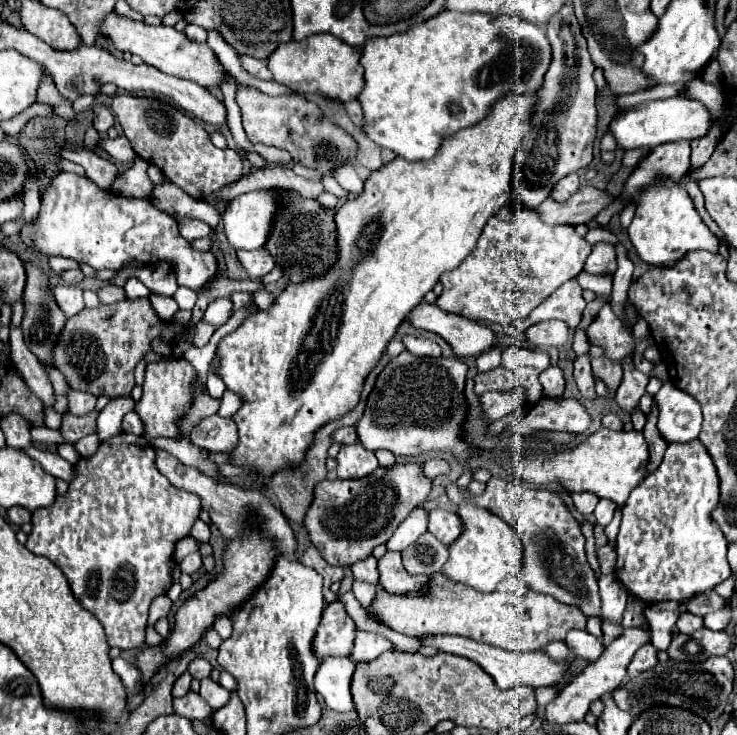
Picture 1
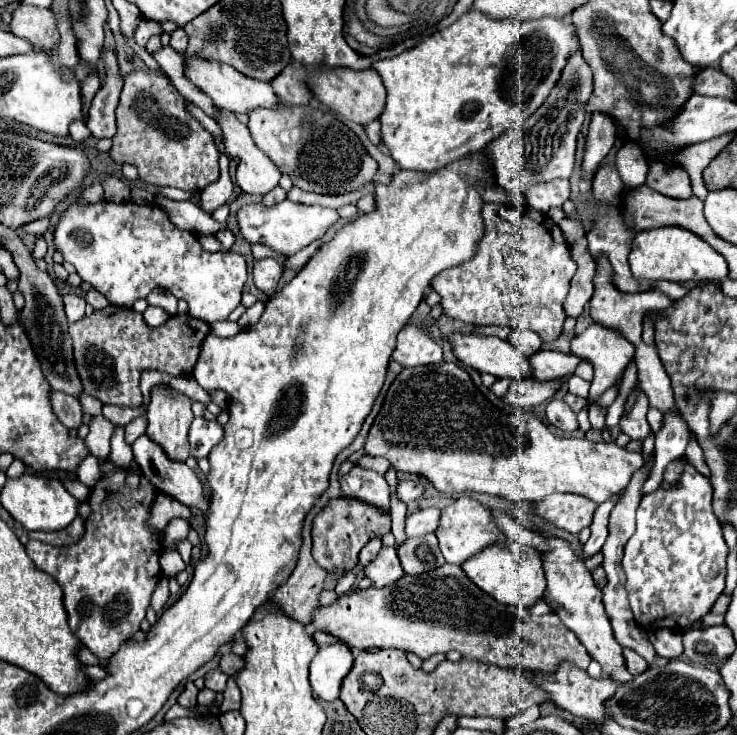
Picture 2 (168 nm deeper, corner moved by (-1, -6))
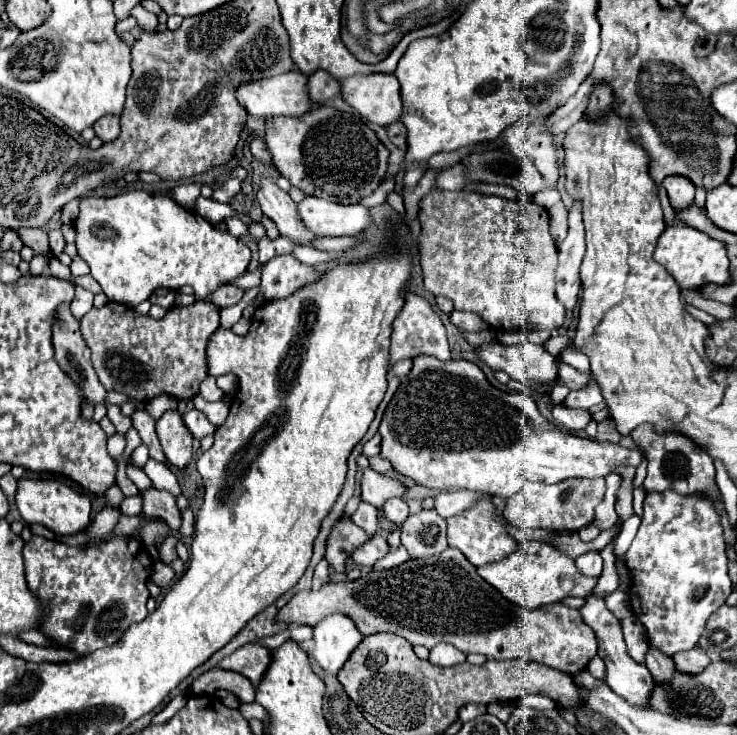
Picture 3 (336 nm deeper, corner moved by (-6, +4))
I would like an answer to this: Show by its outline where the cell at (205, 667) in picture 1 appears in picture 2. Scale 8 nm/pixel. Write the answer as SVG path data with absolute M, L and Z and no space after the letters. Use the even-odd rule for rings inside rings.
M212 669L212 671L208 671L208 673L204 675L204 683L206 683L206 687L212 689L212 691L224 691L226 679L228 679L228 675L222 673L222 671L218 671L218 669Z

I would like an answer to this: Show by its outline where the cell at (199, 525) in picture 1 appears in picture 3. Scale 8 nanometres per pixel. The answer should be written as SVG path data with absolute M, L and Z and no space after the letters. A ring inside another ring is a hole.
M149 459L145 463L143 471L149 475L149 479L153 481L153 487L155 489L167 489L173 495L179 495L181 493L179 483L177 483L177 477L171 473L171 469L165 463L159 463L155 459Z

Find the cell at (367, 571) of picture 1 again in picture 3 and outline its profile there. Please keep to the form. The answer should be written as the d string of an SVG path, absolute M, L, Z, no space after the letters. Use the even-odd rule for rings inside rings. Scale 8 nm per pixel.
M361 501L359 507L357 507L357 511L355 511L353 515L349 515L349 519L351 519L355 525L363 527L369 535L377 533L377 509L375 509L373 505Z

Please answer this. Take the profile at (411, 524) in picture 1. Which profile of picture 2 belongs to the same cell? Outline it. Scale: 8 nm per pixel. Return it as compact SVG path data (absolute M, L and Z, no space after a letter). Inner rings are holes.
M428 507L428 509L420 509L412 515L406 517L406 539L412 537L422 537L426 533L432 533L438 527L438 517L440 517L440 509L438 507Z

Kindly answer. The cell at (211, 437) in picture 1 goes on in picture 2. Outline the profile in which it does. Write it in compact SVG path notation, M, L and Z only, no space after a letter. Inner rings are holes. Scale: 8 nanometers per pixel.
M196 417L190 425L190 455L196 459L208 457L212 447L222 441L224 427L216 421L208 421L204 417Z

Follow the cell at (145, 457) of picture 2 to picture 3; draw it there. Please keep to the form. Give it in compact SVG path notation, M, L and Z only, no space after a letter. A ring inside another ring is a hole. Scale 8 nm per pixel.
M135 411L135 415L131 415L131 421L133 421L133 427L137 429L141 441L149 447L149 457L153 457L161 463L167 463L163 449L161 449L161 443L159 443L157 433L155 433L155 419L147 411Z

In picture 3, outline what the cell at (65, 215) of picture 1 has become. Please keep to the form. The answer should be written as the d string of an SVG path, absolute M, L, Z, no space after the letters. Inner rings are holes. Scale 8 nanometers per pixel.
M125 191L125 193L115 195L115 197L109 197L109 199L105 199L105 197L101 197L101 199L97 199L97 197L81 199L81 203L79 203L79 217L75 219L75 229L77 229L77 241L75 241L77 251L79 251L79 255L89 263L93 279L101 285L101 289L103 289L103 293L107 295L109 301L123 303L123 305L129 305L129 307L135 307L135 305L139 305L141 301L149 299L149 295L151 295L155 289L173 289L173 291L179 291L183 285L191 285L191 287L195 289L195 297L207 301L207 295L209 295L213 289L217 289L219 285L225 285L225 283L233 281L233 279L239 277L239 275L243 275L243 273L247 271L249 261L251 261L251 251L249 251L249 247L247 247L241 239L233 237L233 235L227 233L227 231L221 231L221 229L213 227L213 225L211 225L207 219L203 219L199 213L183 209L183 207L177 205L171 197L167 197L167 195L151 195L151 193L147 193L147 191Z

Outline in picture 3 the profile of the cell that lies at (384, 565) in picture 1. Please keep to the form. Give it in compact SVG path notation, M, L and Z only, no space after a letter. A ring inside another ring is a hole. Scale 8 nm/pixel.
M375 533L375 537L371 537L369 541L365 541L359 549L355 549L351 553L351 559L355 561L355 565L359 567L373 567L375 561L379 561L381 557L385 557L389 553L387 541Z

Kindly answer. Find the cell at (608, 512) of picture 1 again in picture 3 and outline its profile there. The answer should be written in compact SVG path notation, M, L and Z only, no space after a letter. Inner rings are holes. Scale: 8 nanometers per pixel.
M589 551L581 557L575 559L575 565L579 567L581 573L589 575L589 577L601 577L601 571L603 571L603 561L601 561L601 555L597 551Z

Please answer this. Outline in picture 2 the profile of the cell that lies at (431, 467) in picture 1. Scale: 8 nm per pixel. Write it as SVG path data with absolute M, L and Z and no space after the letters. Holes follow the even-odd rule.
M402 479L398 483L398 497L408 503L408 501L414 501L414 499L420 499L424 495L424 485L416 479Z

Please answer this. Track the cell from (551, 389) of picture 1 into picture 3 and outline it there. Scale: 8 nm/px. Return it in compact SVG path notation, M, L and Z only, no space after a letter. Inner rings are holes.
M557 405L557 407L553 409L553 417L555 417L557 423L561 423L563 427L567 427L567 429L571 429L571 431L585 429L587 423L591 421L589 411L569 409L569 407L563 407L563 405Z

